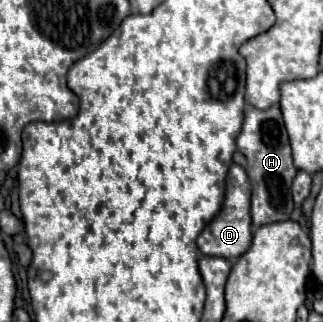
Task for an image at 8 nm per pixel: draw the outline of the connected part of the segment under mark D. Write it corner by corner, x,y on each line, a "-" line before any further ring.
232,163
226,179
226,199
220,209
220,213
204,227
204,231
198,235
198,249
202,255
216,255
224,259
236,259
240,257
252,243
252,219
250,219
250,181
246,171

